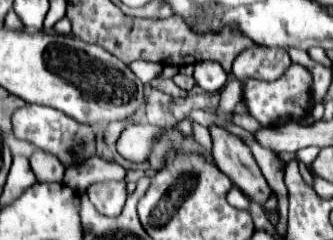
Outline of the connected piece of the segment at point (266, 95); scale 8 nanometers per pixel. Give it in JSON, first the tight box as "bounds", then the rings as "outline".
{"bounds":[244,63,310,125],"outline":[[[292,63],[290,69],[282,75],[282,79],[264,83],[264,81],[246,81],[244,83],[244,103],[254,119],[258,119],[262,125],[270,125],[278,121],[280,117],[296,117],[302,119],[306,113],[310,113],[310,73],[306,67]]]}

